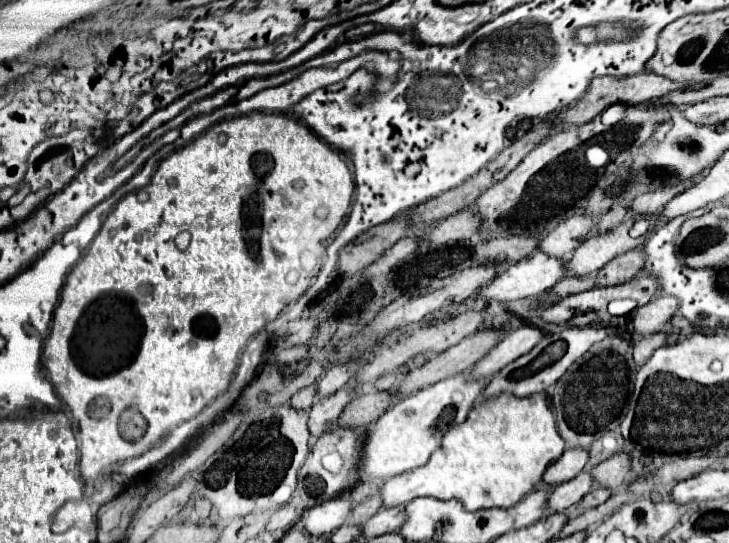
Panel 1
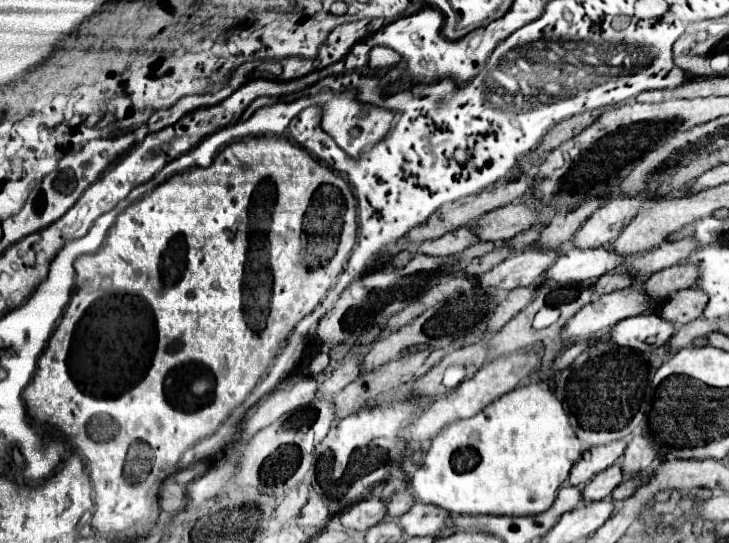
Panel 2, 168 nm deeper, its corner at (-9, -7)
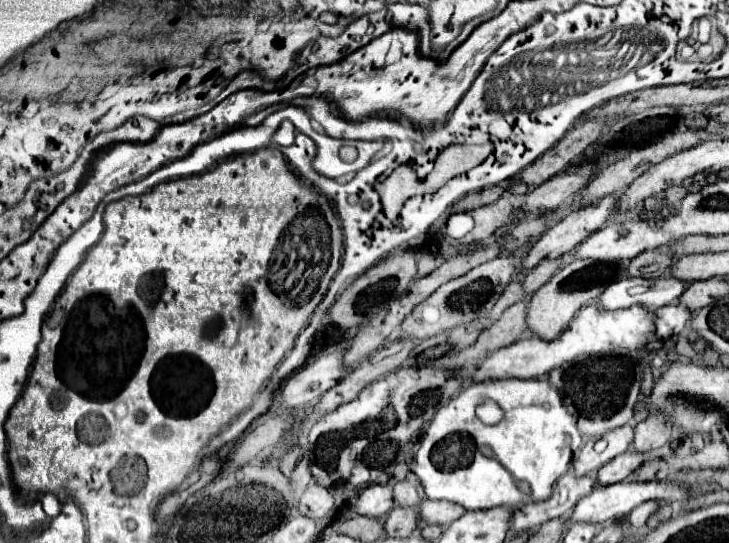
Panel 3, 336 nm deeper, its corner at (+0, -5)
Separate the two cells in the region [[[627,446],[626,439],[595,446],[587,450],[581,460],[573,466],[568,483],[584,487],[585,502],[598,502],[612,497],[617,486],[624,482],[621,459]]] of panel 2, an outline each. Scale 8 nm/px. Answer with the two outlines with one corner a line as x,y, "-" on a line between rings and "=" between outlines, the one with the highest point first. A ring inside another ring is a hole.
622,439
587,450
581,456
581,460
573,466
568,483
572,486
584,487
594,476
597,476
603,470
609,469
609,466
621,462
627,446
628,440
=
618,462
594,476
589,483
584,485
584,501
598,502
612,497
612,493
621,482
624,482
624,473
621,462

